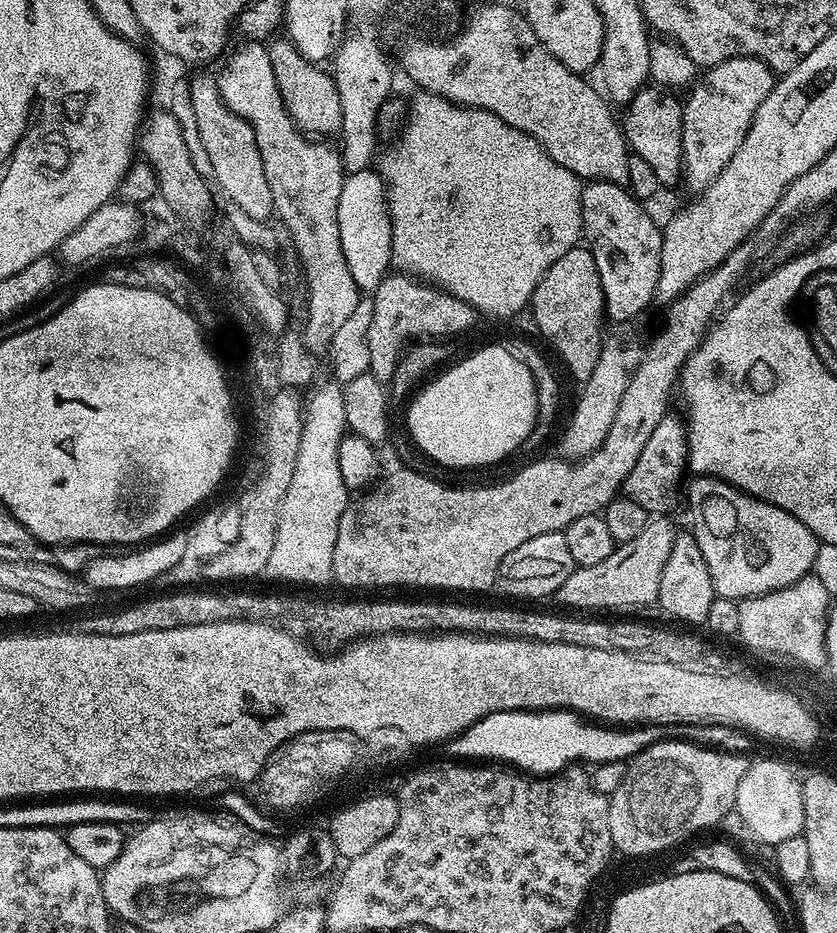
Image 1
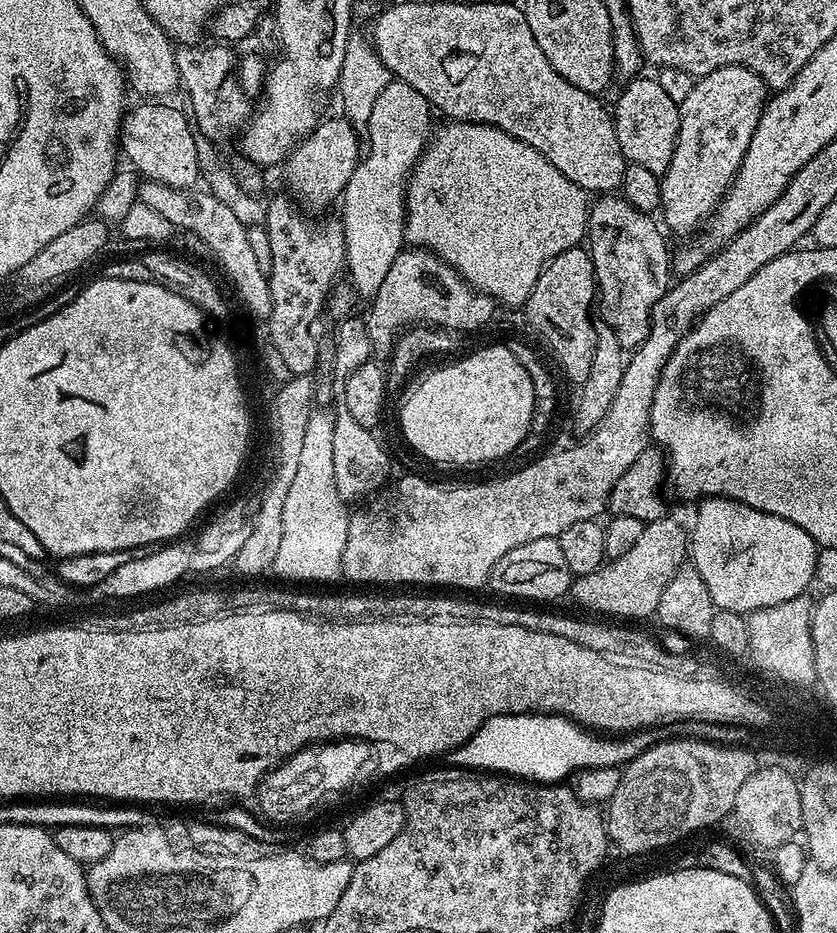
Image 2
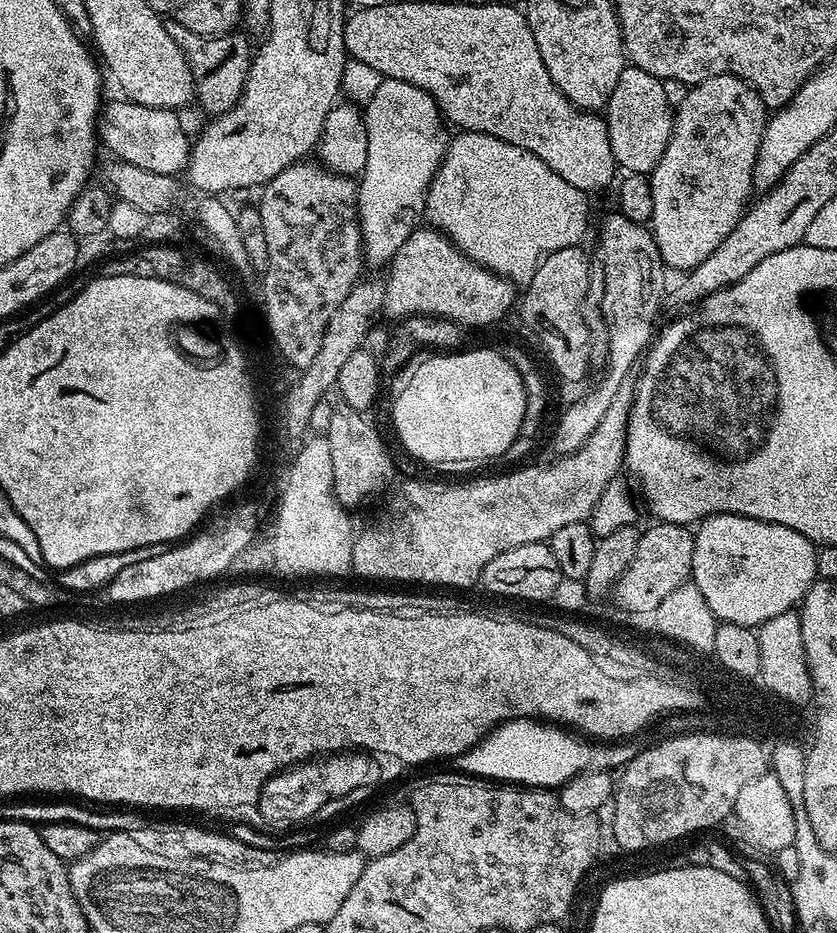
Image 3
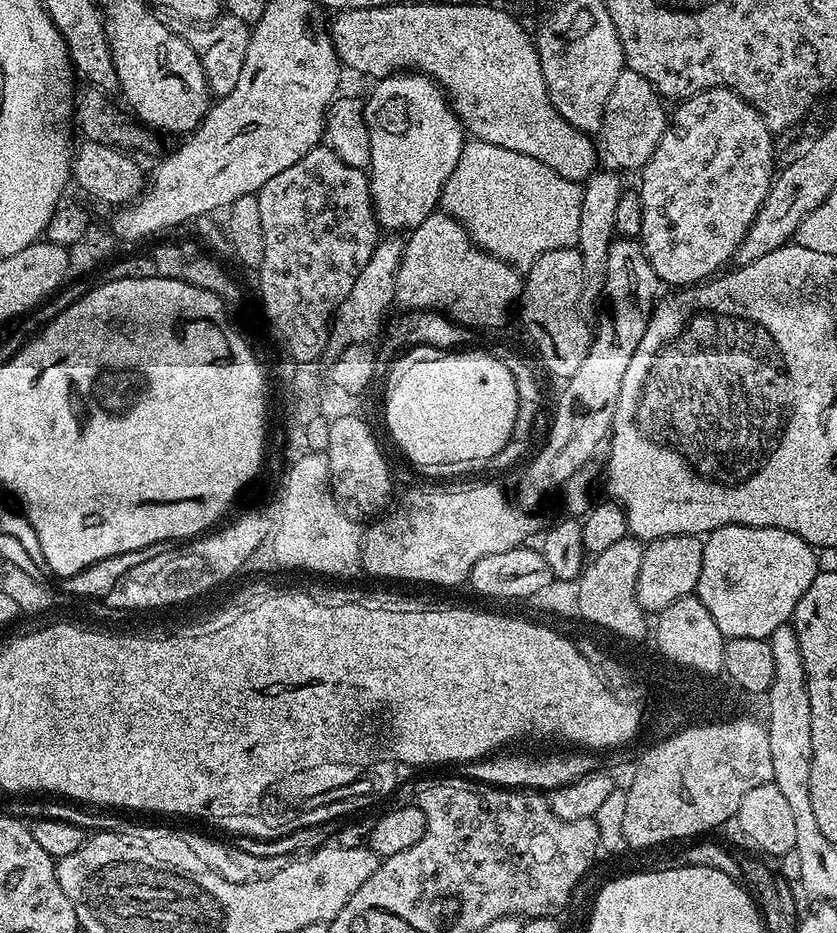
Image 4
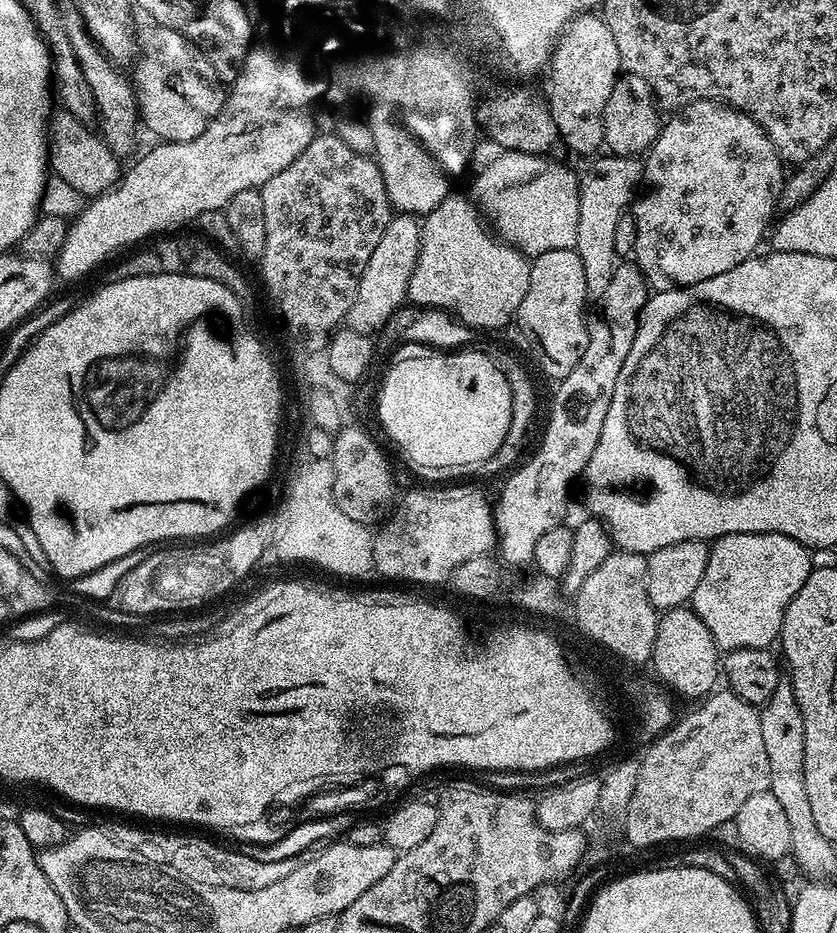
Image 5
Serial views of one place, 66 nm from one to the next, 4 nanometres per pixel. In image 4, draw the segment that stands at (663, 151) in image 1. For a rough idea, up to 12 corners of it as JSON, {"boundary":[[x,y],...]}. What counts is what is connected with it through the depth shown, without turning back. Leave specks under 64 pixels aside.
{"boundary":[[627,66],[606,102],[598,144],[617,169],[643,168],[670,116]]}

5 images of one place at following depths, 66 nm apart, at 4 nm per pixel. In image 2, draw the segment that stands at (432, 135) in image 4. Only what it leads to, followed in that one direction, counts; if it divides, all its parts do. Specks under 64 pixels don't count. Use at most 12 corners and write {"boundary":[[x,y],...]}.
{"boundary":[[399,79],[366,127],[338,200],[346,276],[362,298],[406,247],[408,178],[428,100]]}

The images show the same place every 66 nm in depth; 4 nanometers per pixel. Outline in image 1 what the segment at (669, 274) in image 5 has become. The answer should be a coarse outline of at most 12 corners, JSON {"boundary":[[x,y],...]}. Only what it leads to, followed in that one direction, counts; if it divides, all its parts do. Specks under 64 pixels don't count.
{"boundary":[[753,56],[707,69],[682,107],[683,187],[708,188],[777,82]]}

